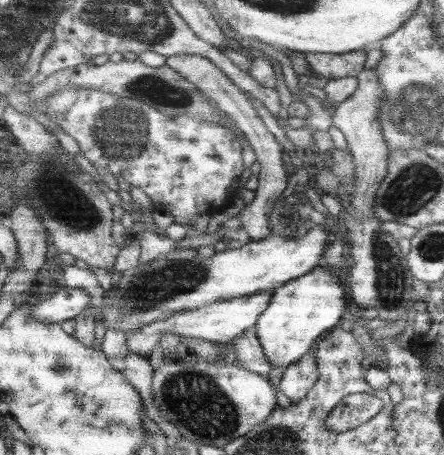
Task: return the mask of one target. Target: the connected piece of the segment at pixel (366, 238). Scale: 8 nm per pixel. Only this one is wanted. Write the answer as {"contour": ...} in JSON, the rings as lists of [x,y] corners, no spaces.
{"contour":[[[364,69],[357,74],[358,88],[353,95],[333,106],[332,127],[345,136],[347,149],[354,163],[355,183],[350,195],[349,213],[341,221],[347,230],[346,242],[350,243],[350,296],[355,305],[363,310],[374,308],[378,319],[395,323],[406,318],[412,305],[410,293],[413,280],[407,266],[407,256],[402,254],[397,240],[381,229],[381,220],[373,213],[373,201],[377,188],[388,172],[389,148],[379,123],[381,88],[375,70]]]}

